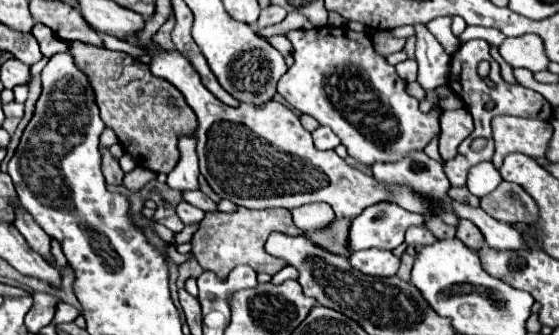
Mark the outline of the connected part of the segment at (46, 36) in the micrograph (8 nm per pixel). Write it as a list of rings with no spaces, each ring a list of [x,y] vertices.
[[[37,23],[37,25],[31,29],[31,33],[33,33],[35,39],[39,41],[41,53],[43,53],[45,57],[53,57],[55,53],[61,53],[61,51],[67,51],[67,49],[69,49],[69,43],[67,43],[67,41],[55,37],[53,31],[51,31],[49,27],[41,25],[41,23]]]

